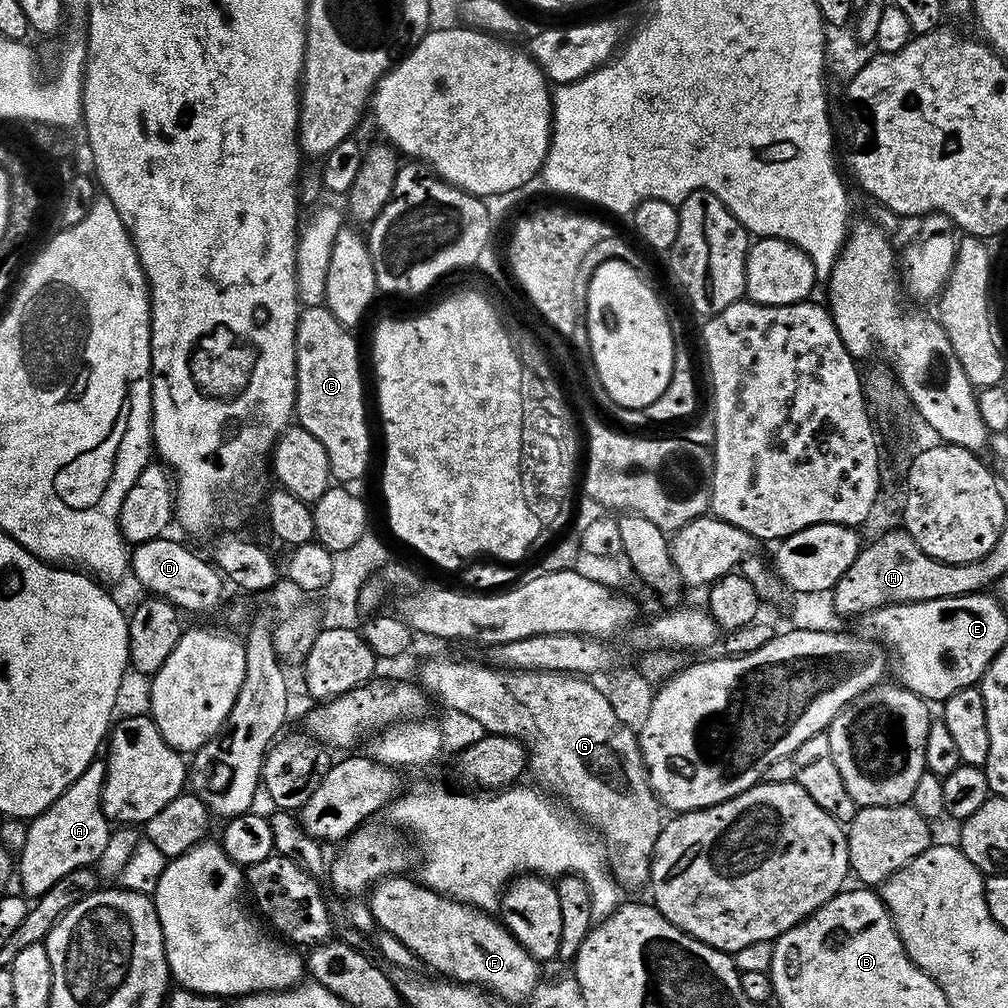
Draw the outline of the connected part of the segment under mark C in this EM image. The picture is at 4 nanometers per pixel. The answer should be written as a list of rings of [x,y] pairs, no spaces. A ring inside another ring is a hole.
[[[326,306],[305,307],[300,313],[298,351],[302,361],[302,391],[298,396],[298,420],[322,446],[330,458],[333,477],[341,485],[356,486],[372,468],[372,428],[368,425],[368,400],[364,397],[364,368],[360,365],[360,344],[353,333]]]

